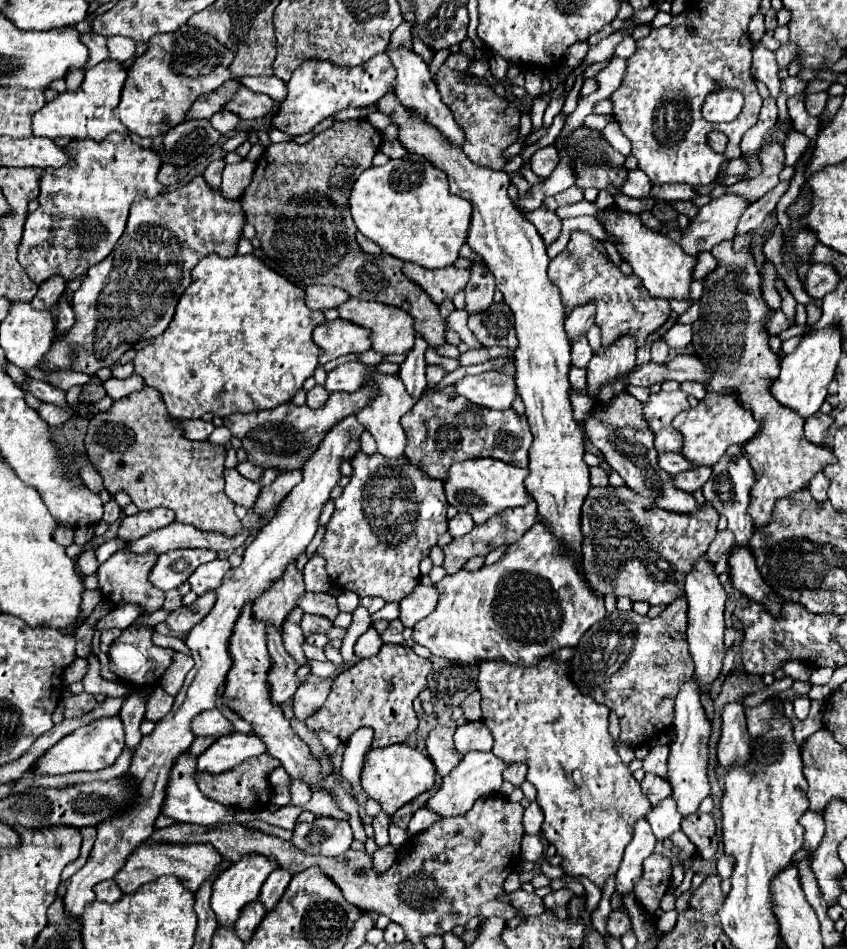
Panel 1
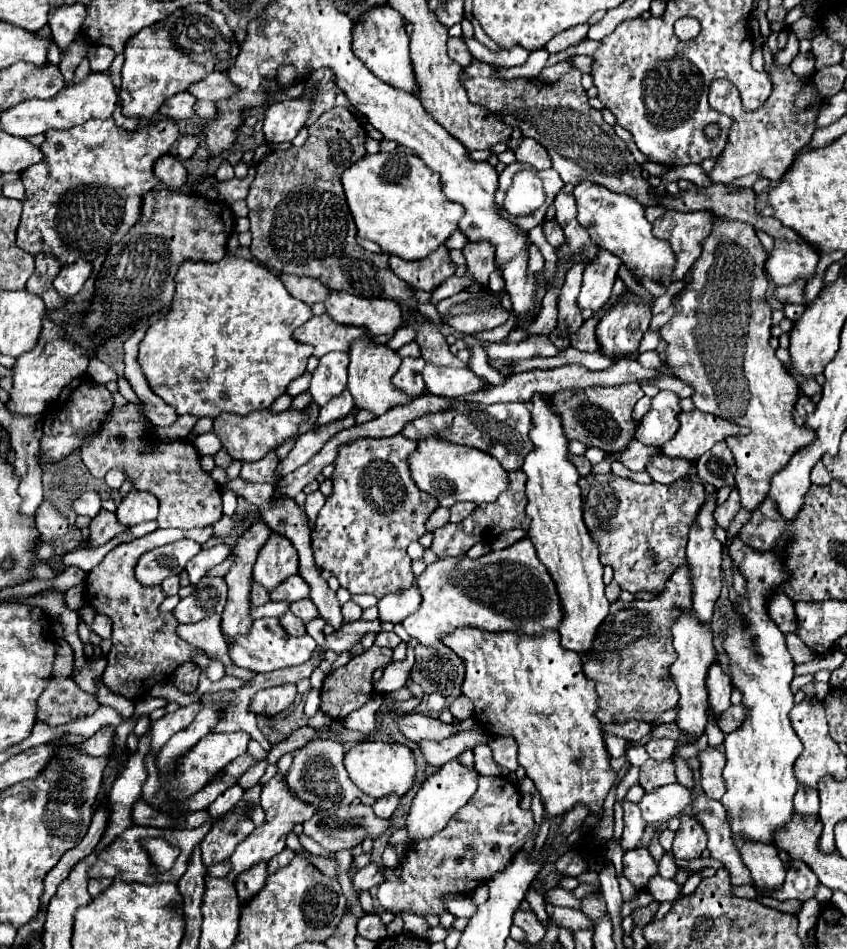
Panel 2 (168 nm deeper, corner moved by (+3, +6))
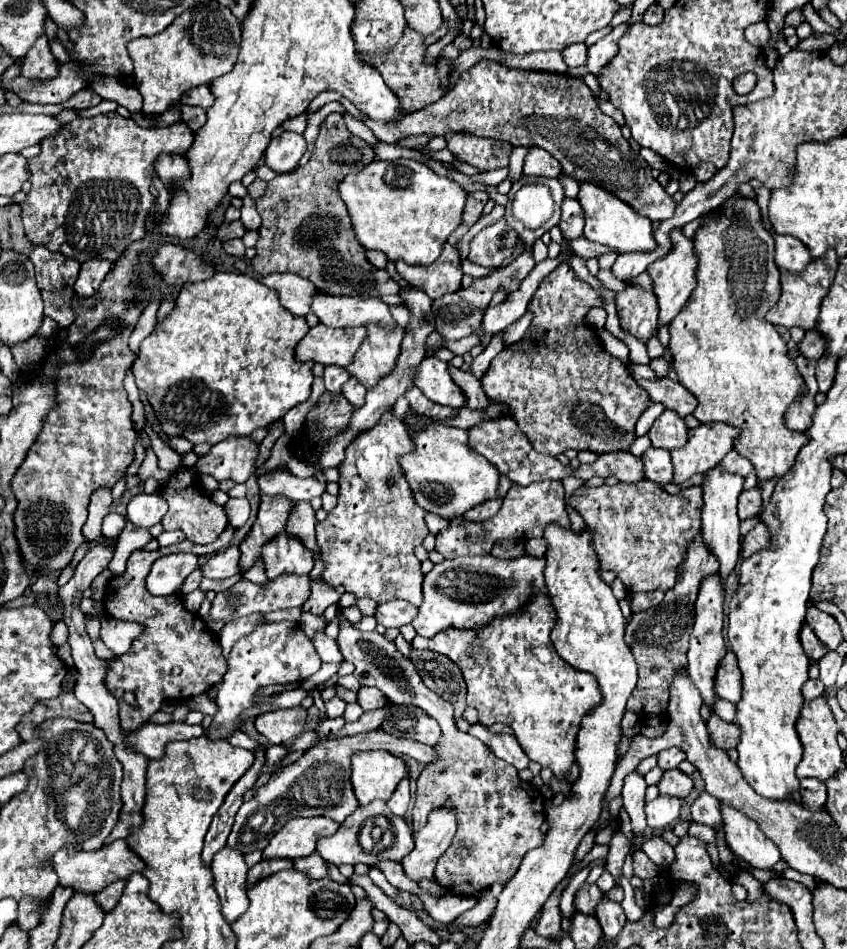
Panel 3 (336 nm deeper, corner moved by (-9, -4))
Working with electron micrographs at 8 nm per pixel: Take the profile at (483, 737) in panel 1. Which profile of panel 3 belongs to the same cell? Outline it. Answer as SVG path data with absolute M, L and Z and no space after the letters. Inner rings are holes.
M377 730L345 736L339 740L321 740L317 746L309 748L297 762L289 764L281 772L273 772L269 782L261 786L253 794L253 798L239 808L233 830L227 838L227 848L237 848L239 852L247 852L247 848L263 850L269 844L271 836L275 836L275 832L279 832L279 828L283 828L287 820L297 816L327 816L335 822L343 822L359 806L359 800L355 798L351 786L351 756L361 750L375 750L375 746L381 746L383 750L395 754L409 754L411 758L421 760L423 764L439 760L433 746L415 740L395 738L387 732Z

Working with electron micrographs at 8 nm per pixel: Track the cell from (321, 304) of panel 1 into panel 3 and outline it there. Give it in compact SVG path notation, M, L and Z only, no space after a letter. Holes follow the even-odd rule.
M275 274L265 276L261 280L263 284L269 284L269 288L275 288L279 292L281 304L295 316L305 316L311 312L311 302L319 294L319 290L301 276L295 274Z

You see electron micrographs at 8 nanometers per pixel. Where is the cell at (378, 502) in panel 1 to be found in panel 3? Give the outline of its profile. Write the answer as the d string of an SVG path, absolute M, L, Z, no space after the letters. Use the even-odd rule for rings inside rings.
M391 412L383 416L383 420L371 428L371 432L363 432L351 448L345 452L345 460L339 466L339 496L337 496L337 506L327 514L323 522L317 524L317 544L319 550L323 552L323 562L325 562L325 572L327 582L337 588L343 586L347 592L355 594L357 598L371 598L377 604L395 600L395 598L379 598L379 596L403 596L403 600L411 602L413 606L421 606L423 592L423 572L421 572L421 562L415 558L415 548L423 544L423 540L429 536L429 530L425 526L425 510L415 502L413 490L403 474L403 468L399 464L399 458L405 456L407 452L413 452L415 444L407 436L407 430L403 428L403 420L393 418Z

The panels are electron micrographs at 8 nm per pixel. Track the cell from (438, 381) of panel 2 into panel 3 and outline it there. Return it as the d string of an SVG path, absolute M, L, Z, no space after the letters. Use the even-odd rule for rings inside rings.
M429 356L423 360L415 376L415 386L419 386L429 400L451 408L461 408L467 404L467 396L449 376L445 362Z

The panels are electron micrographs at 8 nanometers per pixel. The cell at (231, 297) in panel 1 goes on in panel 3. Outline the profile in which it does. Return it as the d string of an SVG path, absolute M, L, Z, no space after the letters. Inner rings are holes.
M217 272L213 278L203 280L203 282L187 282L183 284L175 310L163 320L163 324L157 324L153 334L149 334L143 342L141 342L141 350L137 360L133 362L133 374L135 374L135 382L137 388L141 392L147 394L147 400L151 402L165 434L169 436L183 436L193 444L217 444L221 440L225 440L227 436L249 436L253 430L263 428L279 418L283 418L295 404L303 402L309 398L311 394L311 384L313 384L313 362L297 362L295 360L295 346L299 344L299 340L309 332L307 320L303 316L293 316L291 312L287 312L281 304L279 304L279 294L273 288L267 288L265 284L261 284L255 278L249 278L245 274L235 274L235 272Z

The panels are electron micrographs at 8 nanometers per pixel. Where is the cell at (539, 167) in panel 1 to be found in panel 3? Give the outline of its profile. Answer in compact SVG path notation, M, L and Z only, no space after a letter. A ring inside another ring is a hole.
M529 148L529 154L525 156L525 166L523 174L531 176L547 176L547 178L557 178L561 174L561 164L543 148Z

